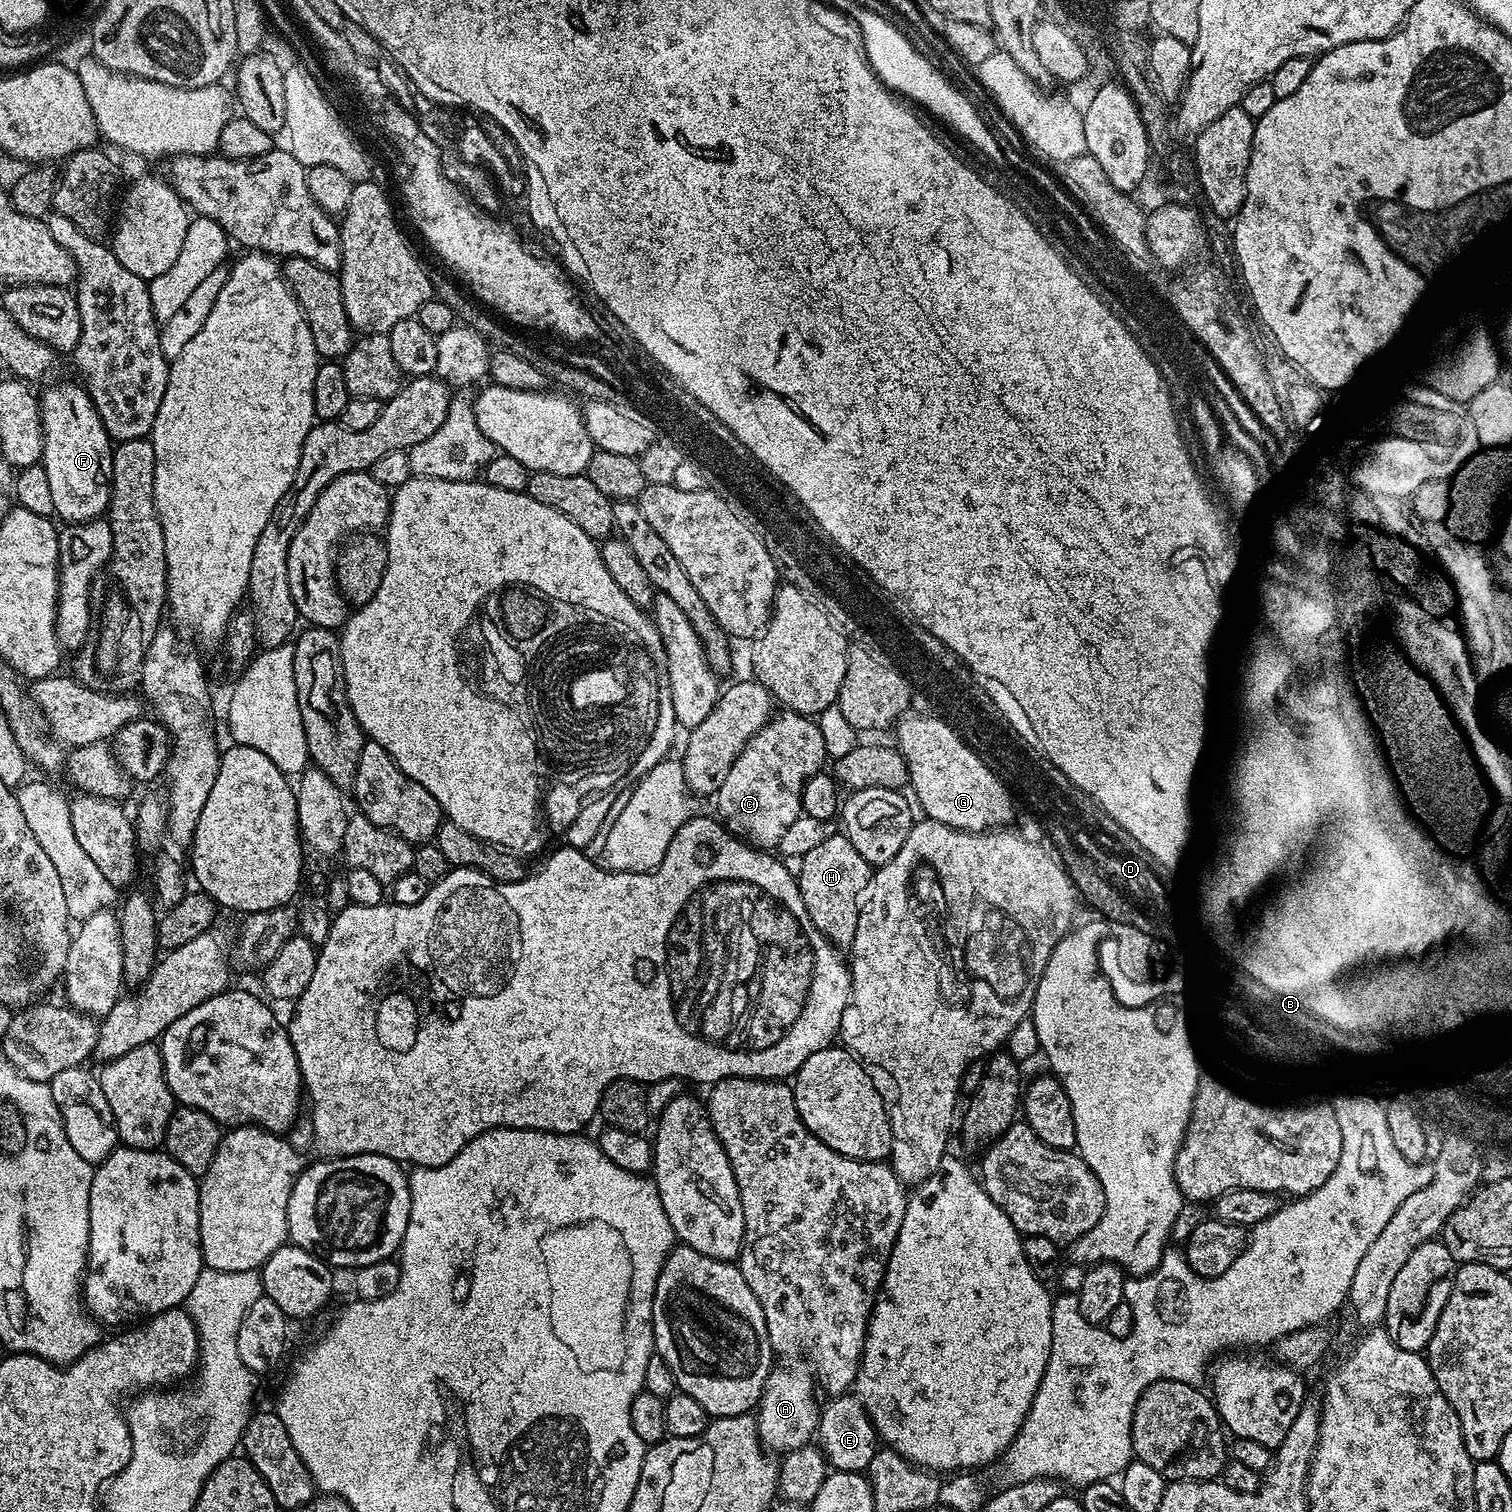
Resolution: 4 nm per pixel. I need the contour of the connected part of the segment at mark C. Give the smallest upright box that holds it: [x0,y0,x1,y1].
[714,711,826,850]

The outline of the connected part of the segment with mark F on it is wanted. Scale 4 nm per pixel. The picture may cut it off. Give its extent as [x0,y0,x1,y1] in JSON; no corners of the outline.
[38,384,114,524]

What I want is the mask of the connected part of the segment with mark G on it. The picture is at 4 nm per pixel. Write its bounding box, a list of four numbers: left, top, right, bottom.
[894,714,1013,832]

